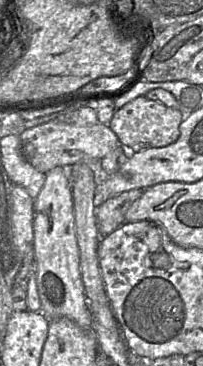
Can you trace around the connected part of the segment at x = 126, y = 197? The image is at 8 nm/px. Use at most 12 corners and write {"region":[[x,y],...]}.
{"region":[[146,189],[104,200],[96,209],[97,228],[106,236],[123,225],[126,212]]}

